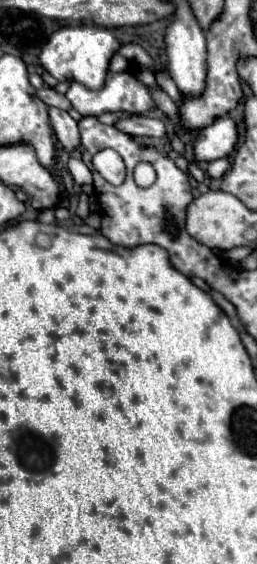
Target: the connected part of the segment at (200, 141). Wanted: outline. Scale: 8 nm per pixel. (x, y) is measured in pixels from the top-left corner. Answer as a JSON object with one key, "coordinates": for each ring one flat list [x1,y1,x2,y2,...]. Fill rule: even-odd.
{"coordinates":[[220,117,212,125,200,129,194,147,194,159,198,163,210,163,214,159,228,157,234,151,236,139,236,123,230,117]]}

